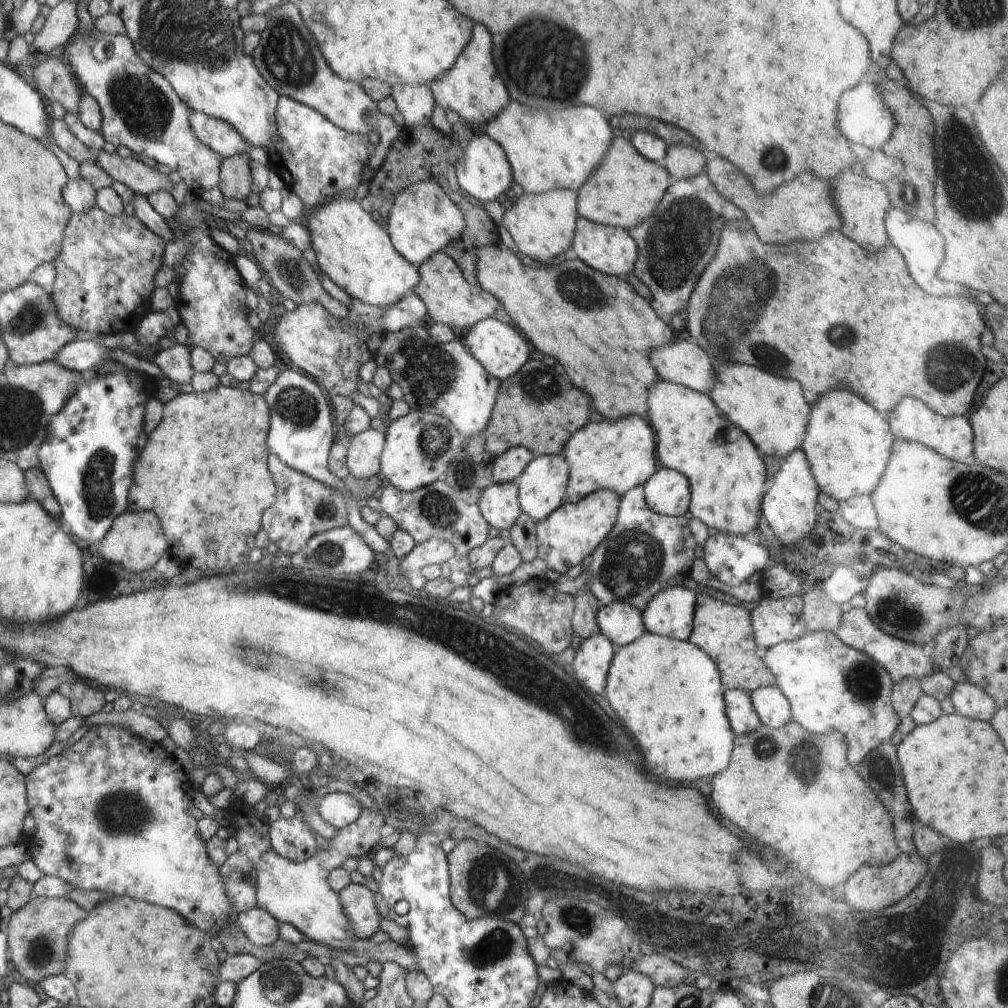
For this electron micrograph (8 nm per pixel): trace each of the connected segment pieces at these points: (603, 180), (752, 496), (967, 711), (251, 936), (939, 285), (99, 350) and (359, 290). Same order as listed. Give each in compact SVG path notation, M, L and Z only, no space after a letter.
M614 138L608 154L592 172L592 178L578 190L578 214L586 220L628 231L655 212L671 181L672 176L665 167L642 156L626 138Z
M656 380L648 388L648 418L656 436L656 454L660 467L678 470L688 478L692 500L689 510L694 517L709 526L710 530L727 535L752 536L752 530L758 528L760 502L766 492L766 468L750 438L736 428L730 420L722 418L717 406L706 393L666 380Z
M960 681L949 697L955 713L978 721L991 722L998 710L994 700L974 683Z
M248 908L234 920L250 944L268 946L279 939L279 923L262 908Z
M892 207L886 219L886 232L888 232L890 242L902 252L906 266L910 270L910 276L916 280L916 284L924 292L928 292L932 296L936 296L936 294L964 294L966 292L966 288L962 288L958 284L946 284L936 278L938 264L942 262L942 256L944 256L944 242L932 223L916 220L916 218L904 214L902 210Z
M76 340L70 345L64 346L63 350L55 360L69 370L79 371L92 370L95 366L106 364L111 356L112 350L106 344L93 342L93 340Z
M337 197L306 212L302 221L310 230L311 248L316 253L320 270L350 299L386 308L396 304L420 280L417 266L398 254L387 230L374 221L356 200Z

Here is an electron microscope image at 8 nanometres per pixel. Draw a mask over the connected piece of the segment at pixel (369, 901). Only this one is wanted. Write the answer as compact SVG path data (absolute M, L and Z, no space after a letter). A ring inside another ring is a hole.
M348 884L338 893L338 900L359 939L370 939L379 931L381 916L374 904L373 892L365 885Z

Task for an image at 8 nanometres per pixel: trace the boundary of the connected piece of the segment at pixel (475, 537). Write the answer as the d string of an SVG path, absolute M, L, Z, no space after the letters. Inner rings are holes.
M439 478L431 485L411 493L384 483L377 495L382 505L382 513L389 516L398 525L398 529L408 532L416 543L423 543L428 539L451 542L455 546L455 556L451 563L455 566L462 556L484 544L488 538L489 524L484 520L478 505L464 502L444 479Z

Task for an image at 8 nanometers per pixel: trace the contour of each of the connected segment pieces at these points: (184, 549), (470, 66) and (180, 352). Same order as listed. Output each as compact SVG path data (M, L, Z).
M221 384L208 390L208 392L188 392L188 394L180 394L166 402L162 414L162 422L158 424L158 428L154 428L148 433L148 439L144 444L143 453L139 455L138 464L135 465L135 483L130 489L130 507L131 511L152 510L158 520L160 527L164 532L167 540L168 551L172 556L180 562L182 570L189 568L197 568L204 574L206 570L227 570L232 572L236 566L240 564L248 564L250 552L255 548L254 536L256 532L262 528L260 526L260 518L264 514L264 510L268 506L272 506L272 502L276 500L276 488L272 482L272 476L268 472L266 466L266 458L268 458L268 446L266 446L266 434L268 434L268 420L270 417L268 404L262 398L262 395L253 394L251 391L242 392L238 387L226 387Z
M480 24L474 26L472 40L454 62L454 66L426 85L432 91L436 105L444 110L454 110L461 120L469 122L469 126L474 130L482 122L488 122L495 117L511 100L492 60L492 36Z
M174 344L167 350L159 350L154 354L155 363L175 387L189 384L195 372L190 366L190 348L186 345Z

